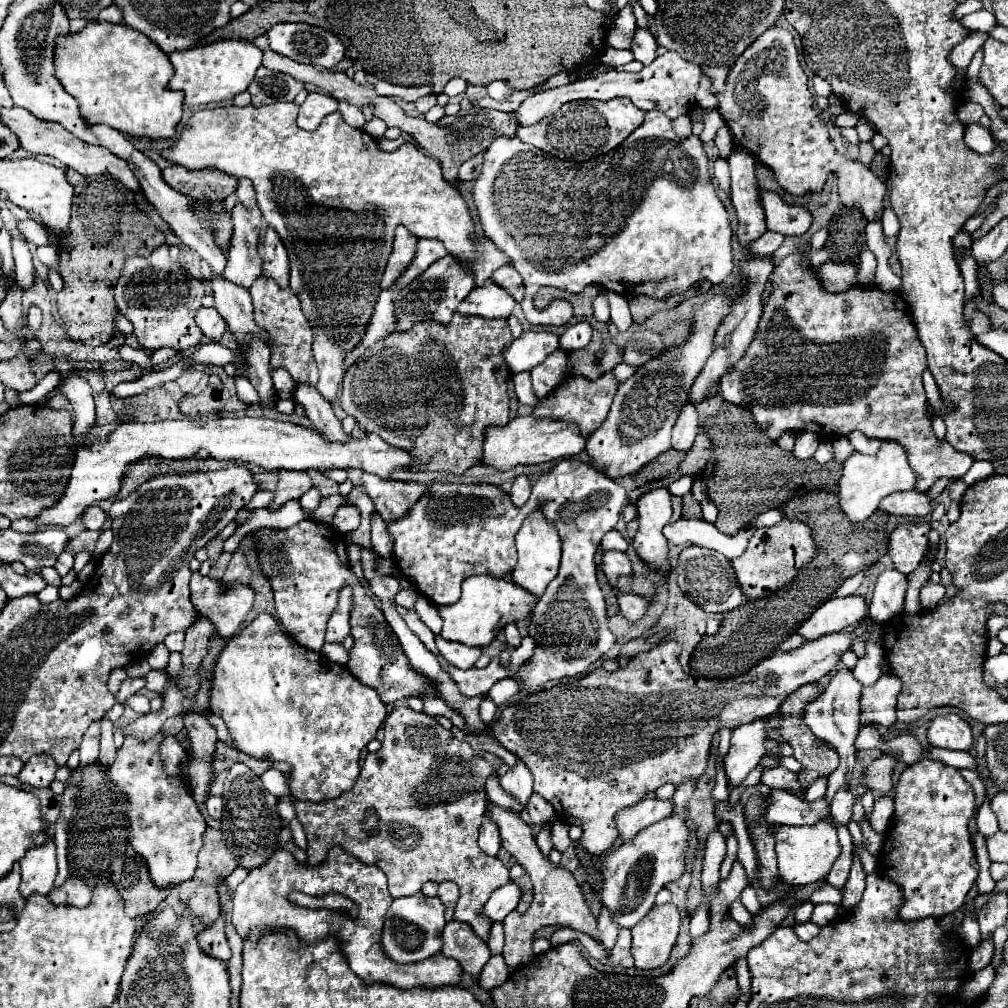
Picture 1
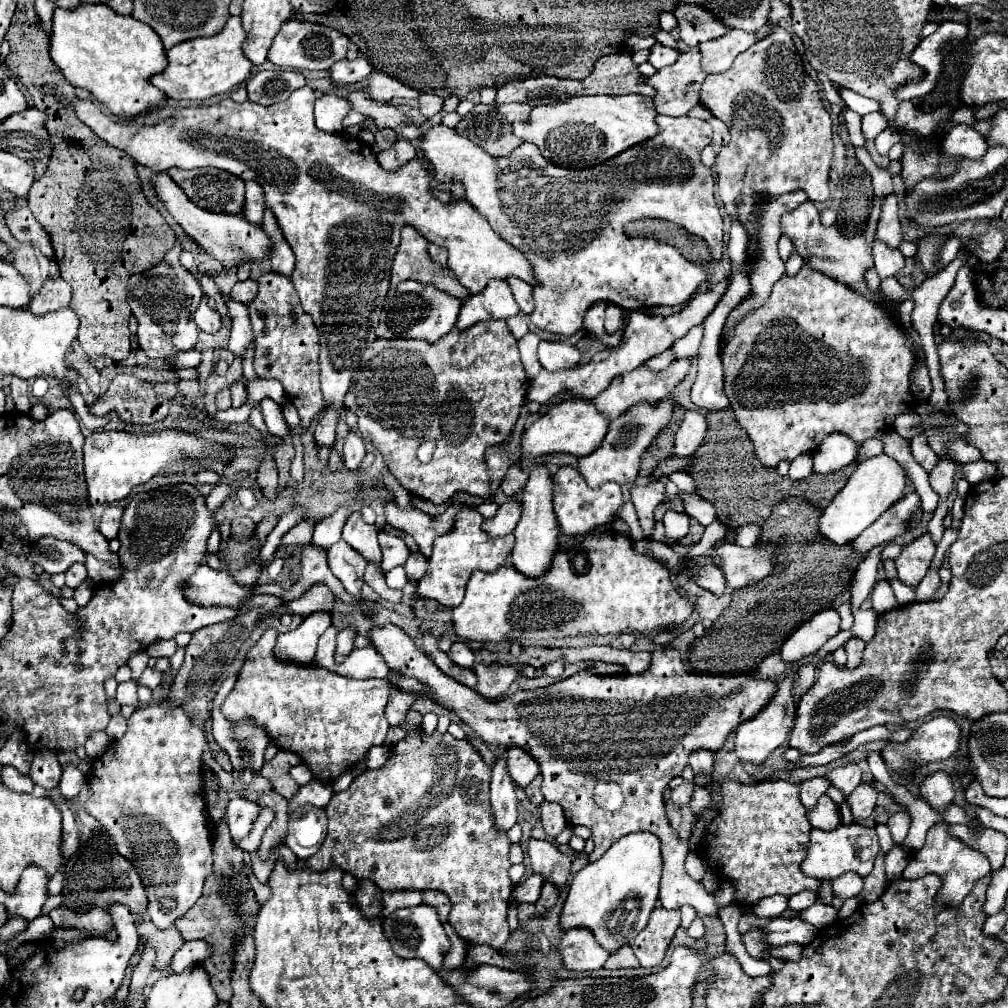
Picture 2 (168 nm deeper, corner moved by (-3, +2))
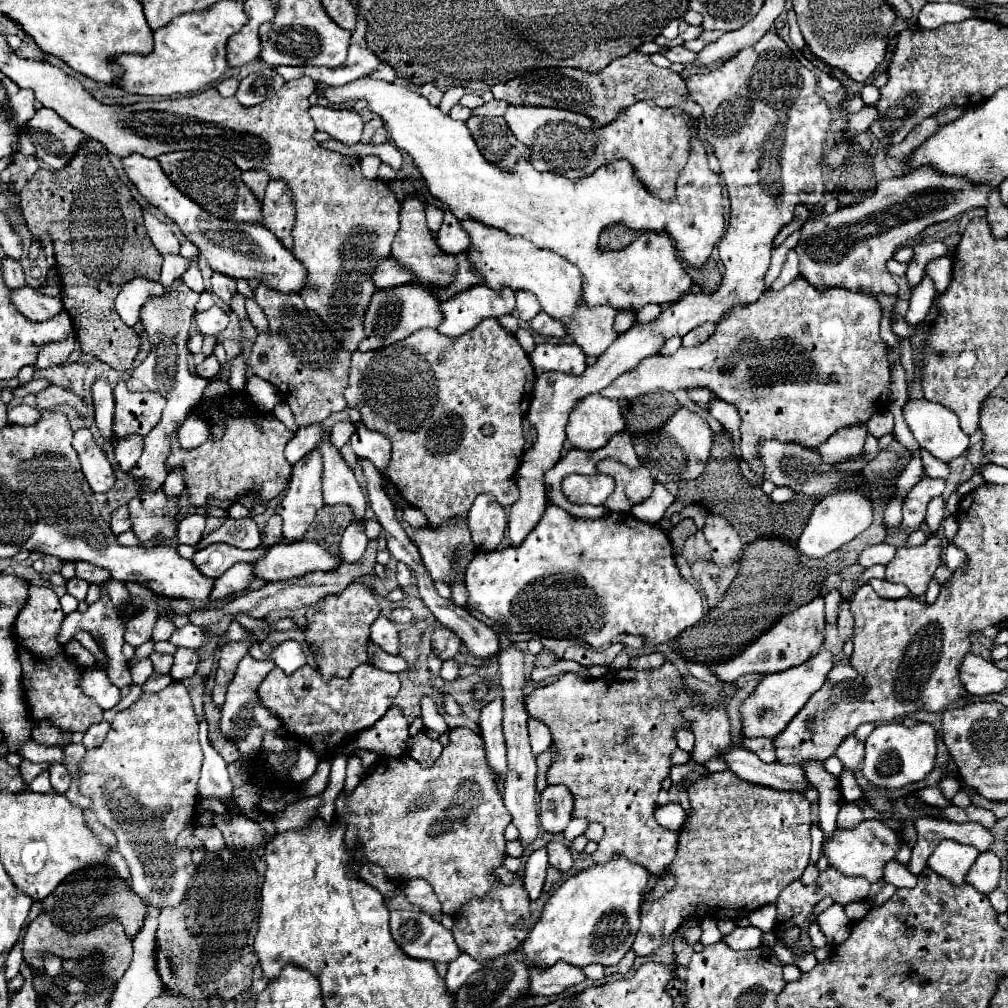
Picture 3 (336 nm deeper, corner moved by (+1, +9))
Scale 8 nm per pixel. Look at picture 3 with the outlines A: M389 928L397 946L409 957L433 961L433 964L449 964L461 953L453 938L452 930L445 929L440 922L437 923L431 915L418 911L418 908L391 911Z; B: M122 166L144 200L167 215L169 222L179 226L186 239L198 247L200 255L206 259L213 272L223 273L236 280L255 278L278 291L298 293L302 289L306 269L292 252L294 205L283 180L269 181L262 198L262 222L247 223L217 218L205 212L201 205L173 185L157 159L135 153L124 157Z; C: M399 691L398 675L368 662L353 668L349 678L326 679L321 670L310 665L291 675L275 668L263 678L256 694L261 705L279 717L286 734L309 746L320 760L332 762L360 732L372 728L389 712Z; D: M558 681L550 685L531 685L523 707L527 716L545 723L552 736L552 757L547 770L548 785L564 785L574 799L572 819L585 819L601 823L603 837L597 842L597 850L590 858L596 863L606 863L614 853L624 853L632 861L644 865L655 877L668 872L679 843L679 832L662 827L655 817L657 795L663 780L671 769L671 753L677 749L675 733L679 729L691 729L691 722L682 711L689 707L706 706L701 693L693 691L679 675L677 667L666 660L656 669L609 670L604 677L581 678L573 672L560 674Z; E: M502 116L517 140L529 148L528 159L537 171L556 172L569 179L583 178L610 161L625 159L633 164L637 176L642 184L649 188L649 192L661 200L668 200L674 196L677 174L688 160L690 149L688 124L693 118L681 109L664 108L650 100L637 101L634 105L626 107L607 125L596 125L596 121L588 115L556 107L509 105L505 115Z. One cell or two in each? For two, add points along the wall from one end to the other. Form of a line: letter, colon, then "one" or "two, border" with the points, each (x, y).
A: one
B: two, border (261, 224), (264, 224), (282, 244), (291, 250)
C: one
D: one
E: one

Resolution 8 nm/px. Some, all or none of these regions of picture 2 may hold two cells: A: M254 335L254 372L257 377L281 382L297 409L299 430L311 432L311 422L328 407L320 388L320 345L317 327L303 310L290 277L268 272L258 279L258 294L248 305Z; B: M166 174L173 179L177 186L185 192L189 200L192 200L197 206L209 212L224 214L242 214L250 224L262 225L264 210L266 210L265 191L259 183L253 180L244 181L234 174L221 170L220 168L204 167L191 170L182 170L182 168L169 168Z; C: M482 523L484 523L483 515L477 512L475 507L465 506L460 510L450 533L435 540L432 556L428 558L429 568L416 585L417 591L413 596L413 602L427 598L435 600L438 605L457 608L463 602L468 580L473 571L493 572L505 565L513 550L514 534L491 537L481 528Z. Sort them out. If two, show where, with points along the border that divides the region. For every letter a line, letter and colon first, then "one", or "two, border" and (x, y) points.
A: one
B: two, border (245, 181), (244, 197), (242, 213)
C: one

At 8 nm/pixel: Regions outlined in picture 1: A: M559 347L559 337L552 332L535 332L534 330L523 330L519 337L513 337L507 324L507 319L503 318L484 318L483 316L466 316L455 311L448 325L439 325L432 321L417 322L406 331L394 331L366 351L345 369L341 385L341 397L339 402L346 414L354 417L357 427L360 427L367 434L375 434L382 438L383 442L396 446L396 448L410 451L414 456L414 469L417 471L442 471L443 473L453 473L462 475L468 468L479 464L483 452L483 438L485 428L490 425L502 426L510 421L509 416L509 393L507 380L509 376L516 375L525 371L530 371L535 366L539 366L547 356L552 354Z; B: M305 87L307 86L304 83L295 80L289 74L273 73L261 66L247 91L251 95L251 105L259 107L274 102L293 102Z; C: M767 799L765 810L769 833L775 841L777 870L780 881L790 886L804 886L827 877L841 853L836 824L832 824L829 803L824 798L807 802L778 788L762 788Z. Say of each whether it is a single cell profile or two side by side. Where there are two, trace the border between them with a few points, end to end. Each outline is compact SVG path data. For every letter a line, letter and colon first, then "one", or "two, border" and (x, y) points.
A: two, border (513, 337), (501, 351), (501, 356), (511, 373)
B: one
C: two, border (831, 820), (823, 819), (812, 824), (802, 825), (771, 825)

